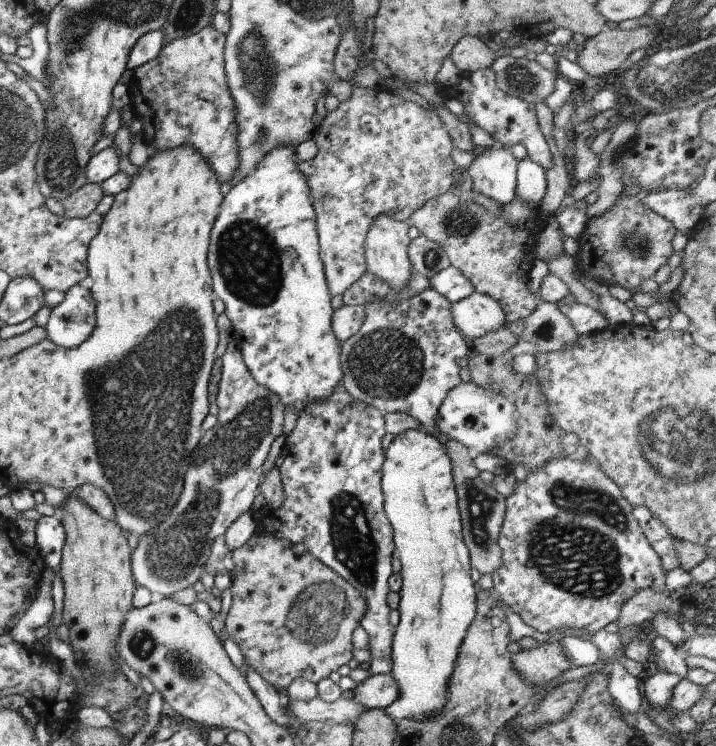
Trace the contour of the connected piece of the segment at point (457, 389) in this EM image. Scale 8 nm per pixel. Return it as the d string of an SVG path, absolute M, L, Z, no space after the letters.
M460 382L441 401L436 416L436 430L446 440L458 440L464 444L473 455L489 454L493 446L512 435L517 415L515 407L503 394L495 394L471 382Z

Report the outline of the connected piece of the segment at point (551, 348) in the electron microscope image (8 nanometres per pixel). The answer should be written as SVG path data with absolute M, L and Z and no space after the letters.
M537 301L535 308L524 319L524 327L511 354L532 354L561 351L572 347L578 333L558 306L545 301Z

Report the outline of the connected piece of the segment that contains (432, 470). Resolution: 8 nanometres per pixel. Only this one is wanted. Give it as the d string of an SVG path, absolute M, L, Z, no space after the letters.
M417 429L397 433L384 452L380 489L383 510L392 528L395 555L400 562L401 586L398 590L398 623L390 644L390 669L387 674L398 688L396 699L384 711L395 722L432 719L445 706L447 683L459 645L476 613L477 586L469 577L469 555L462 539L452 468L443 442Z

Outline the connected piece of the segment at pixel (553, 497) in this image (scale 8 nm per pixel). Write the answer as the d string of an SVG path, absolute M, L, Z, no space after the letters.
M569 454L560 459L551 459L541 469L527 473L525 480L523 482L517 481L513 494L504 500L504 519L497 537L497 544L501 551L501 566L493 569L490 574L493 592L497 598L503 604L509 606L519 616L523 624L525 623L527 626L535 628L541 634L549 634L549 632L554 634L561 628L574 628L579 632L589 634L596 633L607 624L616 622L620 615L621 605L637 591L650 588L655 592L663 592L665 589L664 576L666 575L666 570L661 566L659 556L649 546L645 535L639 528L638 522L633 518L633 508L621 496L619 487L608 476L603 474L603 471L593 460L570 460L568 457Z

